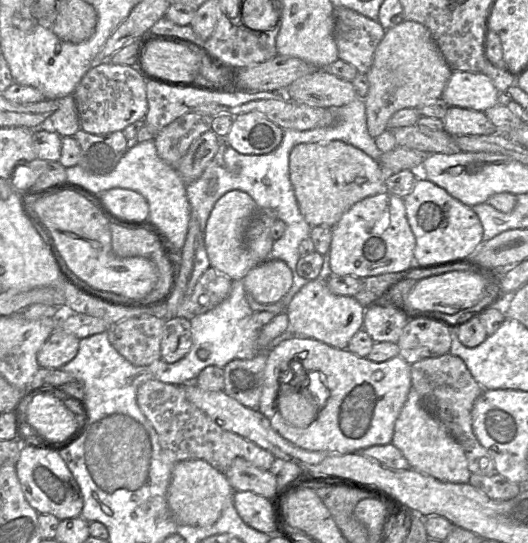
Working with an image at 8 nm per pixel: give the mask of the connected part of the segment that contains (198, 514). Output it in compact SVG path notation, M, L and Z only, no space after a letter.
M201 459L184 460L176 463L172 470L167 492L167 503L173 519L179 525L209 527L221 516L236 491L225 474Z

